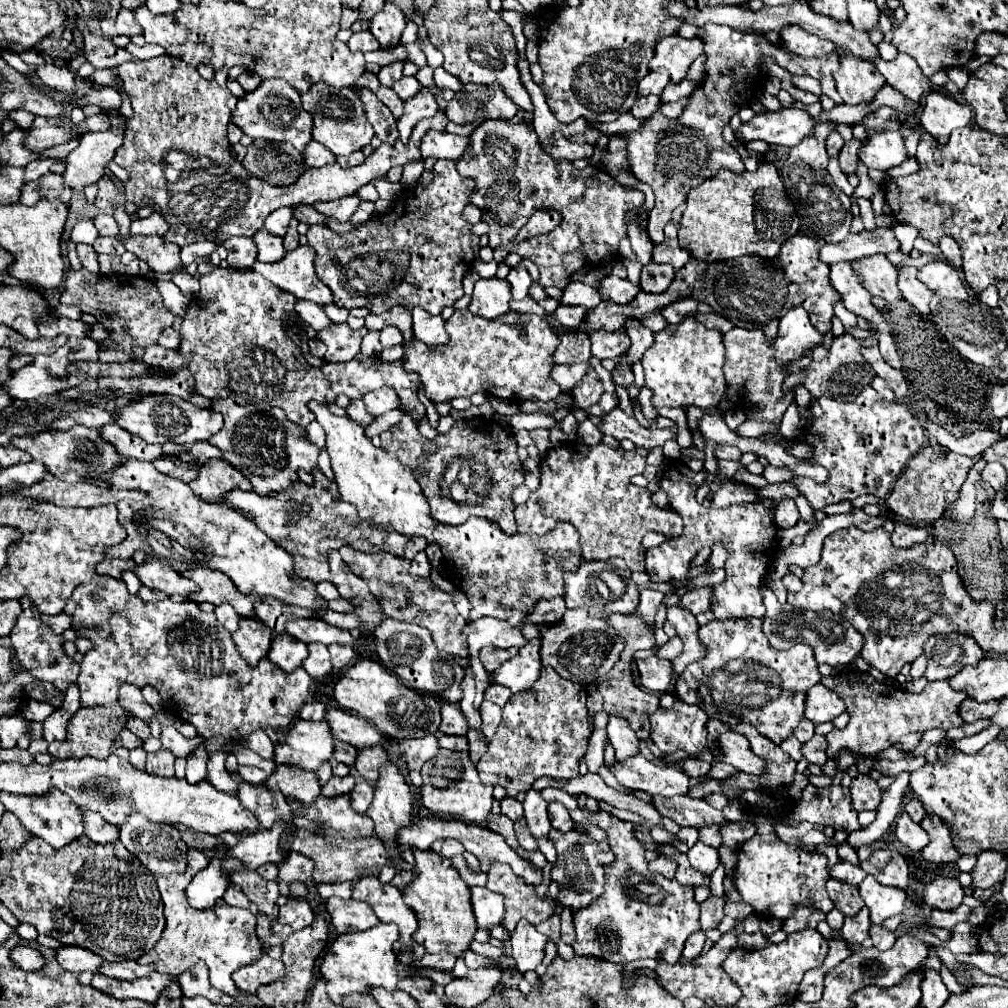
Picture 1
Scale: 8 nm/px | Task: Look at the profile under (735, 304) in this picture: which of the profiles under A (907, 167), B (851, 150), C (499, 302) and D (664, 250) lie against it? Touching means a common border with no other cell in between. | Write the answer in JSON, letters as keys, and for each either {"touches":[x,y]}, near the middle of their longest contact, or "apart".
{"A":"apart","B":"apart","C":"apart","D":{"touches":[683,265]}}

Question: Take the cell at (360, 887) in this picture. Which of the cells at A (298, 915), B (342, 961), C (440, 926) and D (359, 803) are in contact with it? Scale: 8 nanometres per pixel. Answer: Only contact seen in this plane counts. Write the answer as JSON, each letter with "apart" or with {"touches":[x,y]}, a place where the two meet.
{"A":"apart","B":{"touches":[395,924]},"C":{"touches":[412,911]},"D":"apart"}

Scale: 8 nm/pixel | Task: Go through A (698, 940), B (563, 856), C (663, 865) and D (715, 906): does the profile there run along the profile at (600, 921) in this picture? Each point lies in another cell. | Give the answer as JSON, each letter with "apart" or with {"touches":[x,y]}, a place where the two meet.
{"A":{"touches":[686,940]},"B":{"touches":[605,877]},"C":{"touches":[658,873]},"D":{"touches":[699,915]}}

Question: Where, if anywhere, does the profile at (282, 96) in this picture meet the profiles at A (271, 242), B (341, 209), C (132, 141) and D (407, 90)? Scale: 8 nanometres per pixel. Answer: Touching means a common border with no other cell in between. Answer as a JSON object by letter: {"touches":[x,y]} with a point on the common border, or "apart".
{"A":"apart","B":"apart","C":{"touches":[232,110]},"D":"apart"}

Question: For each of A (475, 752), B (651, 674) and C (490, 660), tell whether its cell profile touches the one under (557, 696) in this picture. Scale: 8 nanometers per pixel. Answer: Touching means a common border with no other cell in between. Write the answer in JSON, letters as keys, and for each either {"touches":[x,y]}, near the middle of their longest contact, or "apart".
{"A":{"touches":[483,753]},"B":"apart","C":"apart"}

